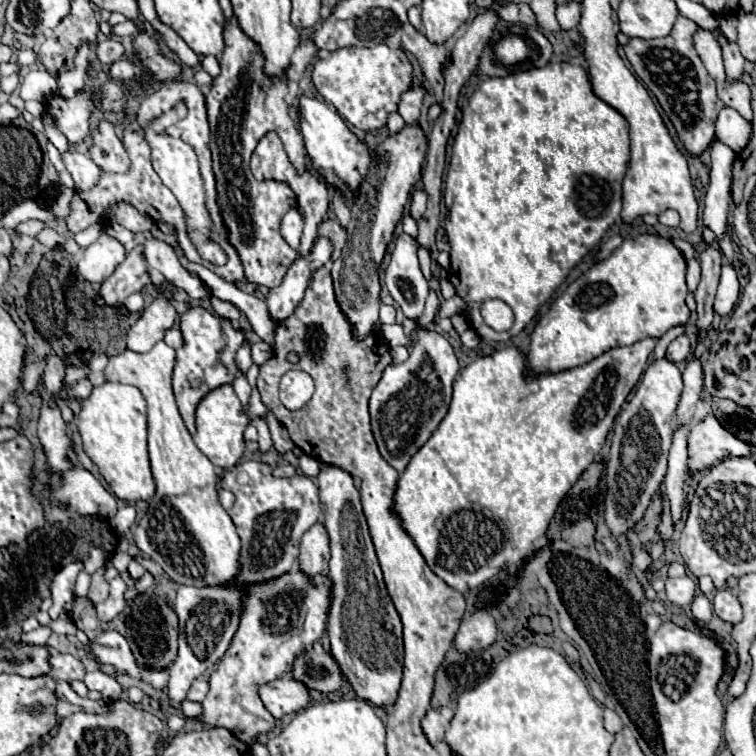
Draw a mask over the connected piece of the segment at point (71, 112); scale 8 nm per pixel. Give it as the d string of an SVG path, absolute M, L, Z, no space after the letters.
M80 91L74 99L66 101L60 97L50 97L46 101L48 113L58 121L58 127L68 137L70 145L76 145L90 133L88 115L92 111L92 99L86 91Z

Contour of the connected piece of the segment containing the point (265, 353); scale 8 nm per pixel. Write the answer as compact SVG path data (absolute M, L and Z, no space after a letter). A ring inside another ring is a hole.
M264 341L252 345L252 361L254 361L256 365L264 365L272 355L274 355L272 349L270 349Z

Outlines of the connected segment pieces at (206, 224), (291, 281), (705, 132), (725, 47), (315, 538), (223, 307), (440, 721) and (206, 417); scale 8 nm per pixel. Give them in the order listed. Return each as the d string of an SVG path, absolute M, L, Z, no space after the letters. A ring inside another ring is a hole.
M178 103L172 111L164 113L162 117L158 117L158 121L152 121L146 129L146 139L152 147L152 165L154 171L158 173L158 177L162 179L162 183L176 195L184 215L186 215L186 225L188 225L188 237L192 239L194 247L198 249L200 257L214 263L214 265L226 265L228 255L224 253L224 249L212 239L212 219L210 213L206 209L206 193L204 193L204 179L200 175L200 163L198 163L198 155L194 153L194 149L188 143L182 143L180 139L168 137L164 131L168 125L180 121L186 115L186 107L182 103Z
M324 235L316 237L310 255L296 259L292 263L292 267L288 269L288 273L284 275L282 283L268 291L264 301L268 305L268 313L270 313L272 321L278 323L278 321L284 321L290 315L294 315L296 307L304 299L306 289L312 283L312 275L326 261L330 261L332 251L334 251L334 245L332 245L332 241L328 237L324 237Z
M680 15L668 37L650 39L642 43L638 39L630 39L624 47L624 53L630 65L634 67L636 75L656 95L658 103L674 123L684 147L690 153L700 155L708 149L710 141L714 139L714 121L720 109L726 107L726 103L720 101L716 93L716 81L708 75L692 45L692 35L696 29L698 25L694 21Z
M720 29L714 33L722 45L722 53L724 53L724 67L726 67L726 81L728 83L738 83L744 79L744 63L746 59L740 55L738 51L738 45L736 43L728 43Z
M318 521L304 533L300 541L298 565L304 575L314 579L316 575L328 573L328 561L330 561L330 545L324 525Z
M210 297L210 301L212 301L212 307L214 307L214 311L216 311L218 317L228 319L234 327L240 327L240 313L238 313L238 309L236 309L232 303L220 301L220 299L216 299L216 297Z
M446 707L442 709L428 709L428 713L422 719L422 731L426 735L426 739L434 745L438 741L444 739L444 733L450 725L452 719L452 711L448 711Z
M220 385L212 391L208 391L198 407L196 407L196 435L194 441L198 449L216 465L222 469L232 469L240 457L244 455L244 427L248 425L248 417L242 411L242 405L232 389L232 385Z

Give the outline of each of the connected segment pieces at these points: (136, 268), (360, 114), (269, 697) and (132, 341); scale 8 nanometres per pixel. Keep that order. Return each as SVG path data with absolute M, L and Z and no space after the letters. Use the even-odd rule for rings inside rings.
M136 247L122 265L102 283L100 299L104 305L122 305L132 293L142 291L150 283L150 273L142 259L142 247Z
M380 43L380 45L372 47L372 49L366 49L366 47L342 47L342 49L336 49L334 53L330 53L328 59L316 61L312 75L314 75L316 91L326 101L330 101L336 107L336 111L348 123L352 123L354 127L364 129L364 131L374 131L374 129L384 127L388 113L396 111L400 95L412 87L412 63L410 63L408 55L402 49L394 49L394 47L388 47L384 43Z
M282 675L276 681L260 685L258 695L260 695L264 707L276 719L280 719L288 713L296 713L296 711L304 709L310 701L308 689L302 689L302 685L298 685L298 681L294 681L288 675Z
M158 295L138 317L138 321L130 327L126 335L128 349L146 353L154 347L154 343L164 339L164 333L174 327L178 319L176 309L170 305L170 301L164 295Z

